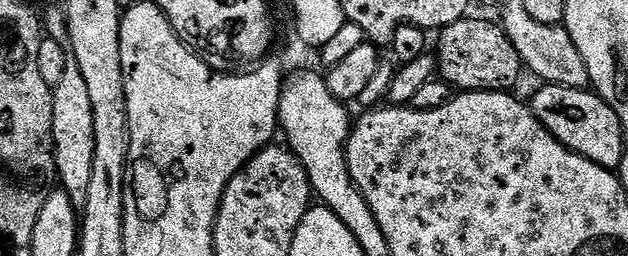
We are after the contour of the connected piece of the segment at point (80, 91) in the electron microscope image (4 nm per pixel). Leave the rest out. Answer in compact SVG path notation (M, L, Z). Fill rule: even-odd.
M71 58L63 78L52 85L53 90L53 157L60 191L71 198L71 206L82 213L87 206L91 173L95 167L95 114L91 114L91 97L87 81L79 74L79 66Z

